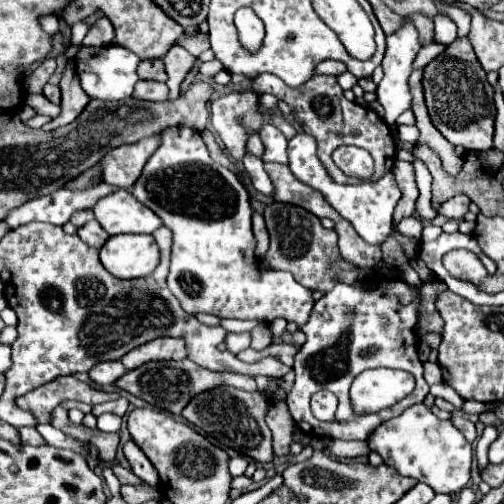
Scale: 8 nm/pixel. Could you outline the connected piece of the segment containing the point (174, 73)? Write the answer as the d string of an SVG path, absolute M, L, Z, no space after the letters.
M170 48L168 54L164 56L164 64L166 64L166 74L168 74L168 88L170 88L170 100L178 98L180 94L180 82L184 80L184 76L188 74L188 70L194 66L196 58L186 52L184 48Z

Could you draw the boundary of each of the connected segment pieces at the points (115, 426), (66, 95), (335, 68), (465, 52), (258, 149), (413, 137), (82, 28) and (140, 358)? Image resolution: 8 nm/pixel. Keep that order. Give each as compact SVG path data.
M102 414L102 416L98 416L98 428L102 432L118 432L120 424L122 424L122 418L116 416L116 414Z
M66 68L62 82L60 82L60 90L62 90L62 100L60 100L60 114L50 120L48 124L44 124L44 130L56 130L60 126L70 124L72 120L76 120L76 116L86 108L86 104L90 102L90 98L86 98L84 90L78 86L78 76L74 68Z
M320 62L320 66L314 70L314 74L326 74L326 76L340 76L346 70L346 66L342 66L342 62Z
M468 38L454 40L454 44L450 44L442 56L432 60L424 68L422 84L432 124L450 144L462 144L470 152L486 152L494 148L494 90L486 82L486 72L478 66L474 48L470 46Z
M254 133L249 136L247 147L248 152L254 154L260 159L262 158L262 154L264 153L264 146L258 134Z
M398 126L398 142L408 142L408 144L416 144L418 142L418 136L420 136L420 130L416 126Z
M76 22L76 24L72 26L72 38L70 38L70 42L72 42L72 44L82 44L88 28L90 28L90 26L88 26L86 22Z
M160 336L146 344L140 344L132 352L124 354L122 362L128 370L132 370L132 368L138 368L150 360L182 360L184 356L186 356L186 350L184 350L182 338Z

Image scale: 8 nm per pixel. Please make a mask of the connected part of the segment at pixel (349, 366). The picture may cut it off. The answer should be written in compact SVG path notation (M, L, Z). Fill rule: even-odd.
M374 278L374 280L366 280L366 286L362 290L354 286L334 286L334 290L324 294L314 304L310 322L300 328L306 334L306 342L296 354L296 362L294 362L296 382L288 394L288 410L302 432L310 436L316 434L320 438L366 440L382 422L399 416L412 404L420 404L426 398L428 384L422 376L422 362L418 362L416 358L418 338L414 334L414 326L416 326L418 302L420 300L416 300L410 306L398 304L396 298L384 294L380 280ZM366 348L376 348L376 352L364 356L362 352ZM380 366L400 368L410 372L416 378L416 388L410 396L406 396L392 408L386 408L366 418L354 418L350 414L350 398L348 398L350 382L366 368L380 368ZM314 386L322 386L320 390L332 390L338 396L340 404L334 422L320 422L312 416L310 398L314 394Z

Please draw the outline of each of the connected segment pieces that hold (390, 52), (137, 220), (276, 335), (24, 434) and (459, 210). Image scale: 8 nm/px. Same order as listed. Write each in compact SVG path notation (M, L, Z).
M404 22L394 34L386 36L386 54L382 60L382 68L384 68L384 78L378 84L376 90L376 100L384 106L384 120L388 126L396 124L396 118L410 108L412 104L412 94L410 94L410 86L408 86L408 76L412 74L412 62L416 58L420 50L420 38L418 38L418 30L412 22Z
M124 190L108 194L94 206L94 216L110 234L152 234L162 226L162 220L134 196Z
M274 320L274 322L270 324L270 330L272 330L272 344L282 344L282 342L284 342L282 336L284 336L284 332L286 332L286 322Z
M20 428L20 438L22 438L22 444L30 444L30 446L44 444L44 438L38 434L36 428Z
M458 194L450 200L444 202L438 210L438 214L444 214L446 218L452 220L462 220L464 215L469 211L471 200L464 194Z

